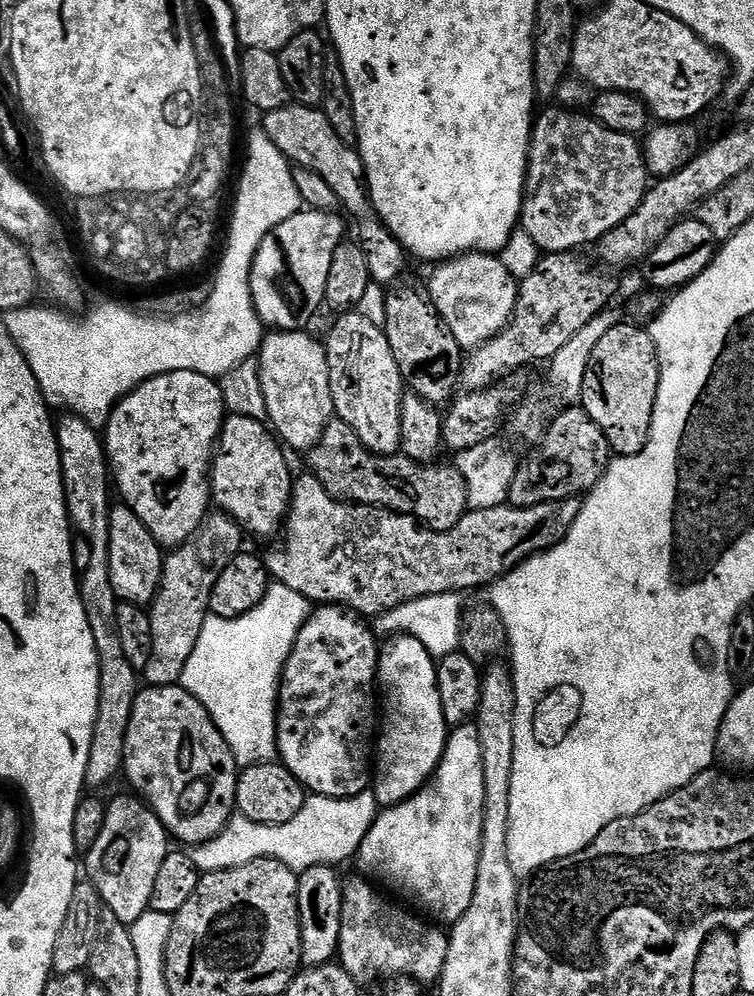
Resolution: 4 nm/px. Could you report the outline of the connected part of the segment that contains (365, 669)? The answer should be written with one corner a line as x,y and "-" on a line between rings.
343,606
317,607
308,616
305,623
301,625
300,632
296,636
296,641
287,656
287,660
283,665
283,671
280,674
275,720
278,756
284,767
291,770
300,779
305,789
317,796
333,796
340,800
343,796
357,796
369,791
370,788
370,761
374,756
374,741
378,736
378,665
380,653
378,651
378,640
376,644
371,630
363,623
367,624
357,613

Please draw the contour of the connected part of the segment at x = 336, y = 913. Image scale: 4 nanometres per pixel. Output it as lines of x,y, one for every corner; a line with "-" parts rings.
332,866
323,868
307,868
299,873
298,882
298,910
300,911
300,954
299,963
304,963
305,969
322,968
331,965
337,959
340,950
340,922
342,920
342,910
346,903
344,892
340,889
340,880
336,877
337,869

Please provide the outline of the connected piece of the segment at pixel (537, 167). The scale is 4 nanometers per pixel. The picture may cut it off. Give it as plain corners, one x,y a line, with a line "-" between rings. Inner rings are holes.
580,110
555,111
546,113
541,120
539,117
532,125
528,174
524,177
524,205
520,207
522,231
534,238
544,254
578,250
582,244
595,245
638,210
650,187
650,172
637,137
610,130

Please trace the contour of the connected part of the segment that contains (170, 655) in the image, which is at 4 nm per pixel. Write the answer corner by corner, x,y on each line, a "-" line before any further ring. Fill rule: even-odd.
217,514
203,523
201,521
189,540
167,553
160,587
156,589
156,599
150,605
152,649
150,662
146,662
142,669
145,685
153,688
179,685
182,670
186,670
186,662
198,643
198,634
202,634
202,626
209,618
218,578
228,563
241,555
240,543
243,540
246,536
240,525
231,516

